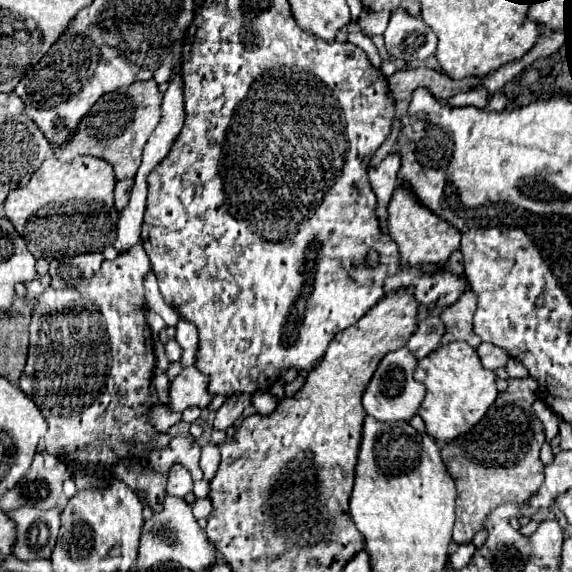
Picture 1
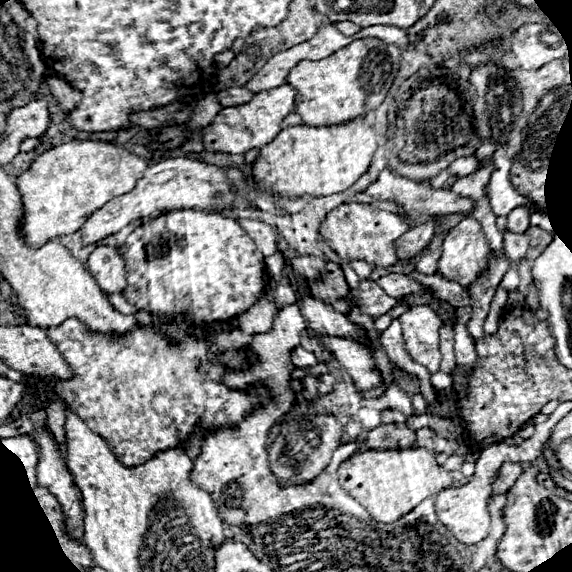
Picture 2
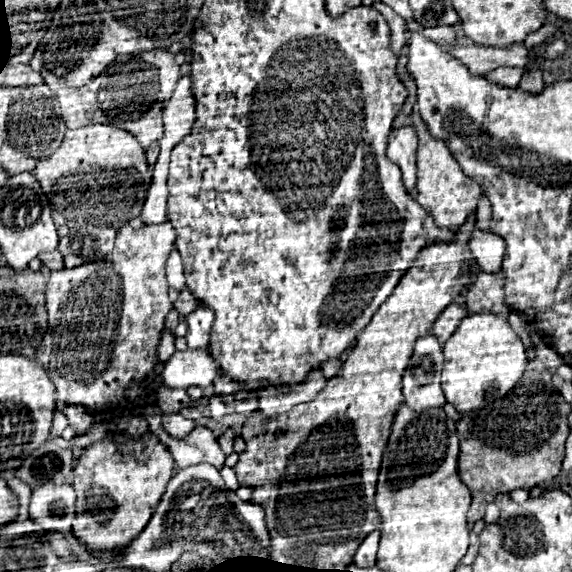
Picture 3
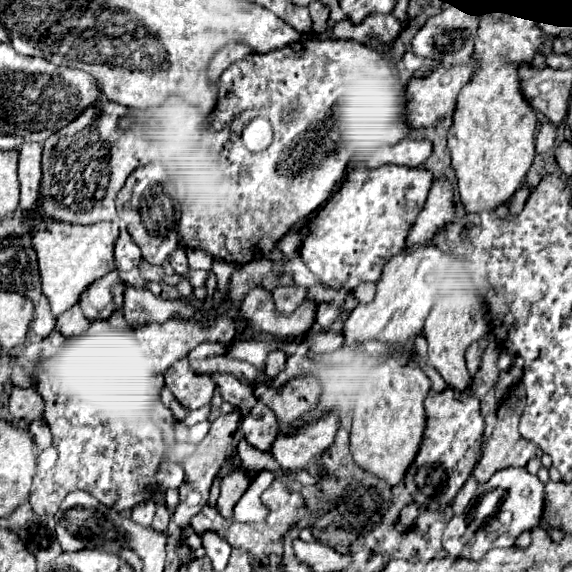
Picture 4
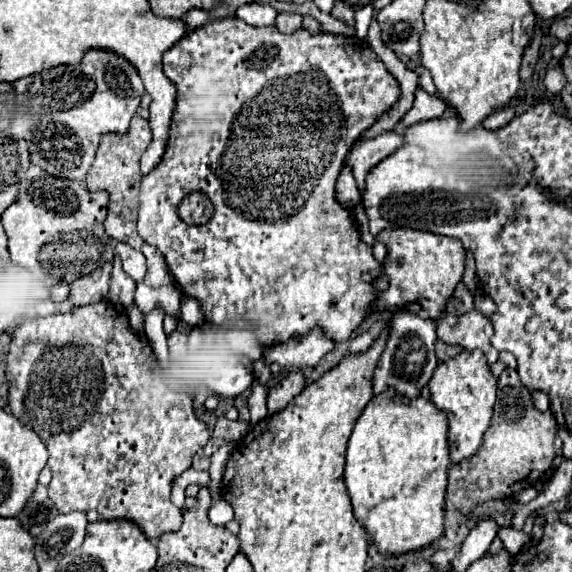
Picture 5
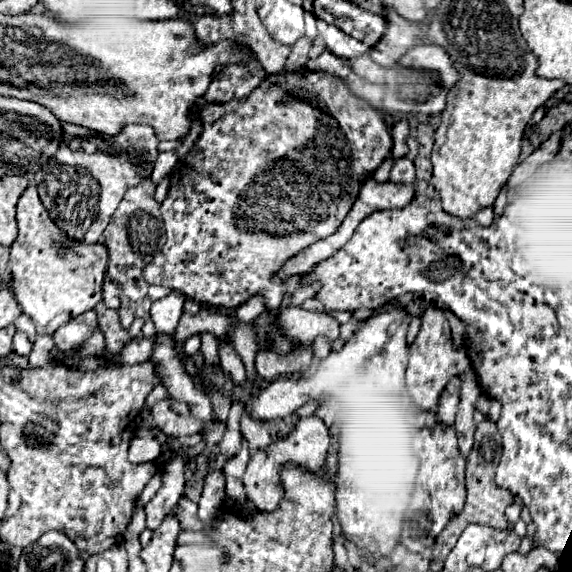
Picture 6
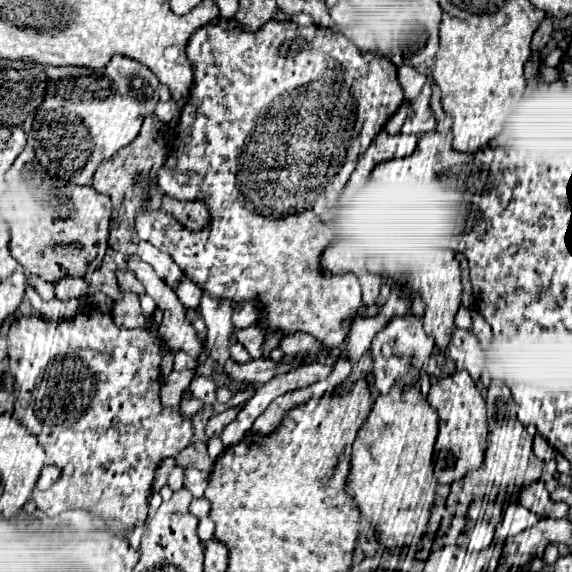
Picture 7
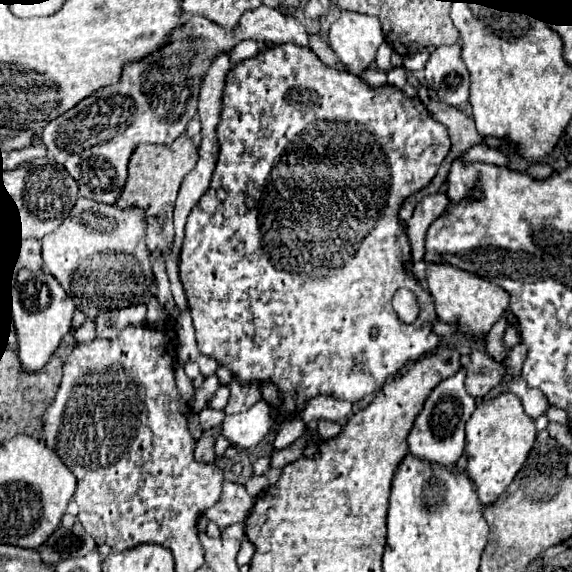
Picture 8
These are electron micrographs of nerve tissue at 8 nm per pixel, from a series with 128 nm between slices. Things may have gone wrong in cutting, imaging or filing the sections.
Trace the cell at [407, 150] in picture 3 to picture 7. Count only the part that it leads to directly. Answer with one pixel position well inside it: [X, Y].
[385, 147]

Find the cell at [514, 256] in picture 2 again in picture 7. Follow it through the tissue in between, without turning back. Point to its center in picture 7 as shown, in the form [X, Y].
[278, 494]

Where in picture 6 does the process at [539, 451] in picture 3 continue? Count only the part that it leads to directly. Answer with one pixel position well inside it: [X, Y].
[484, 502]

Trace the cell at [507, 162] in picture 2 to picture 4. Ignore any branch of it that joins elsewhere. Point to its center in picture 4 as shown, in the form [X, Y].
[232, 490]

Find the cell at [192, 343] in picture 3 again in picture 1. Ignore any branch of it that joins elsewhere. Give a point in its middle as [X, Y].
[186, 335]

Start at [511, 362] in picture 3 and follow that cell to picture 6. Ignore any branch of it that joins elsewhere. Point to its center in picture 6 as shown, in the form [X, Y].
[440, 490]

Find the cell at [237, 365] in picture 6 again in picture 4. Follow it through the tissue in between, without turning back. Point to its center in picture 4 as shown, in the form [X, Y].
[259, 305]

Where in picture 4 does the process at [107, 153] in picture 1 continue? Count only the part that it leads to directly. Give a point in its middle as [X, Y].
[148, 204]

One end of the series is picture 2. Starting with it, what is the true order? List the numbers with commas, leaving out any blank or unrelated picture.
2, 4, 6, 7, 5, 8, 1, 3

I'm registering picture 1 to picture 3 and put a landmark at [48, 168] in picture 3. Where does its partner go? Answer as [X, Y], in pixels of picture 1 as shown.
[23, 195]

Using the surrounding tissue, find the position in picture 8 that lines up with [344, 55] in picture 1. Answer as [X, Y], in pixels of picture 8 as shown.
[385, 96]

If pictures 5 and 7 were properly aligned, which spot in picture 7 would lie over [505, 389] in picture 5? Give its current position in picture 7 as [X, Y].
[495, 406]

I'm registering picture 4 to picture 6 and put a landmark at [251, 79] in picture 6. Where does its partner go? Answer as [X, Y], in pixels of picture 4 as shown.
[267, 41]

